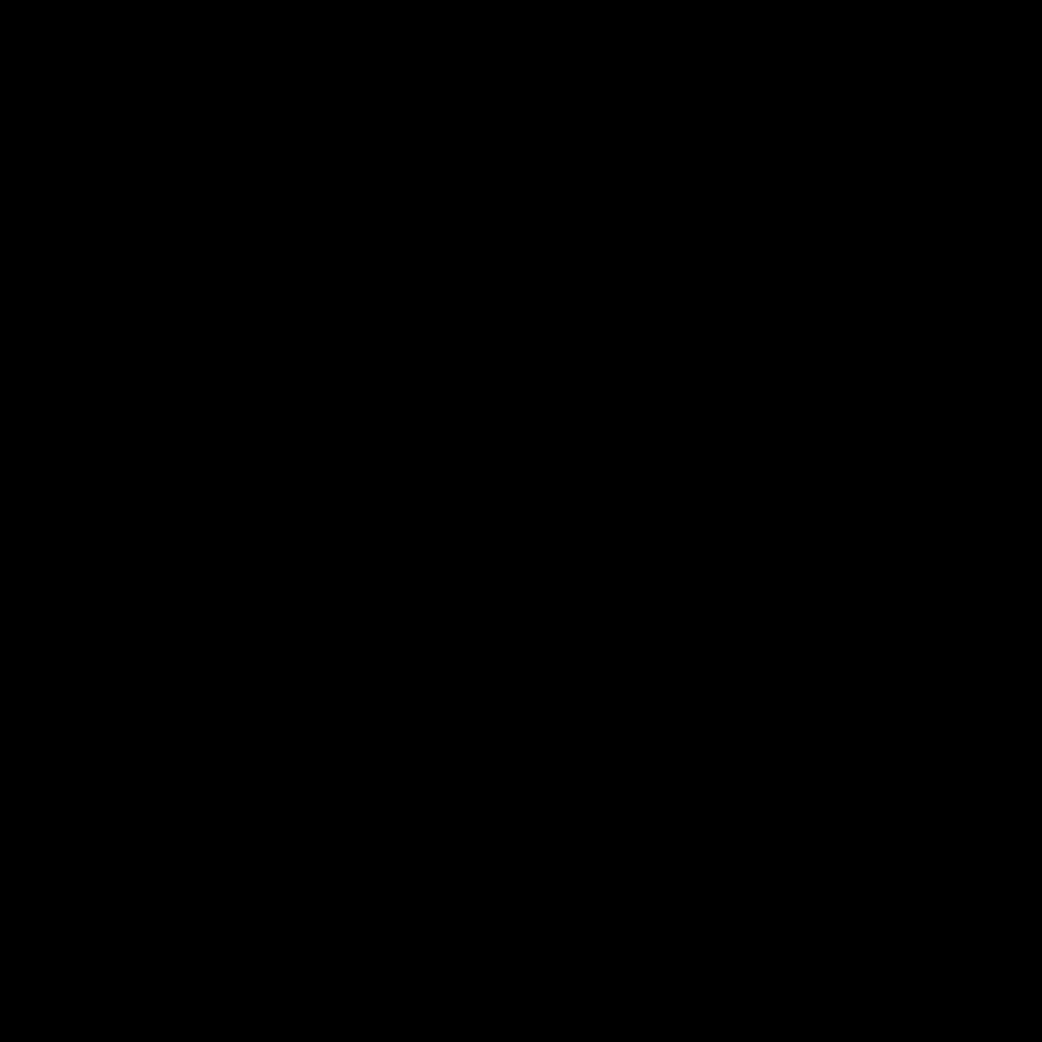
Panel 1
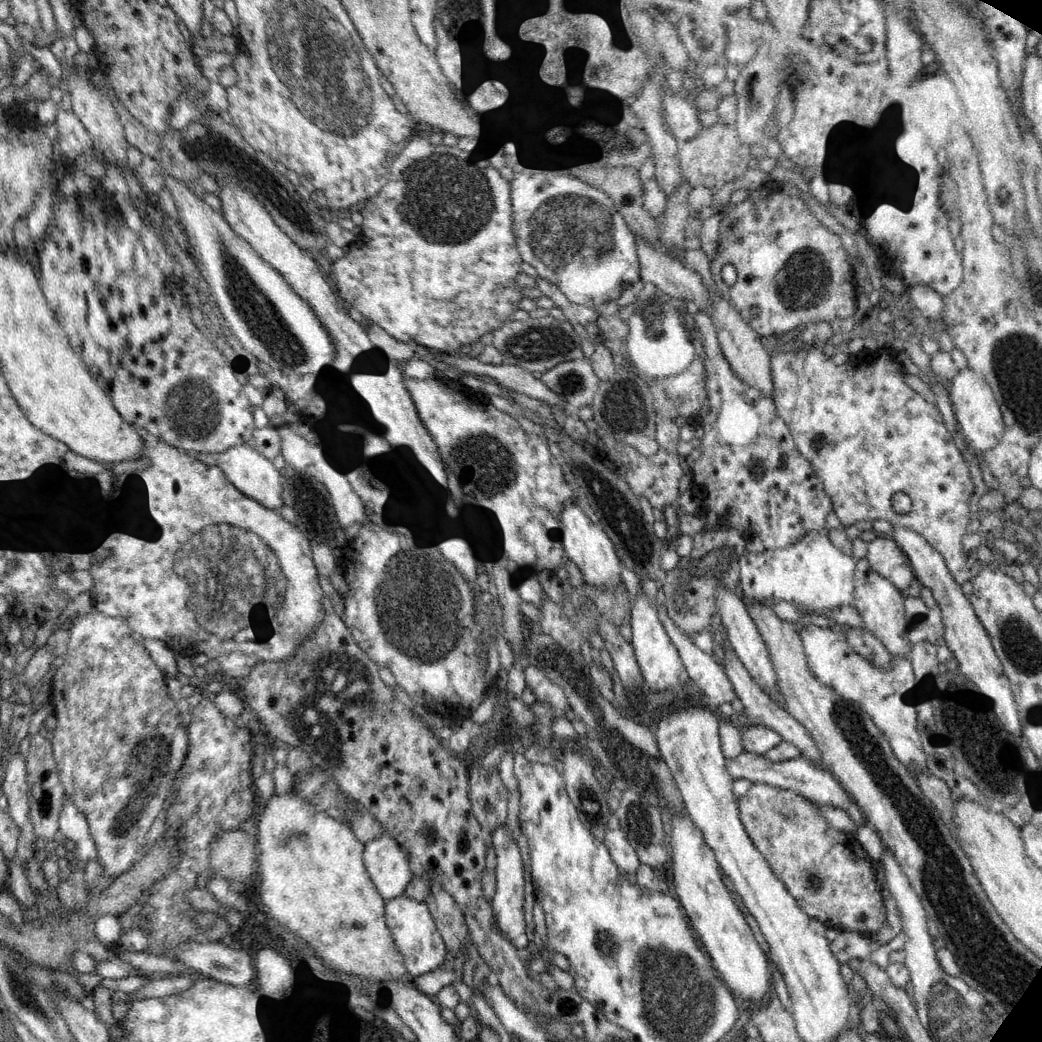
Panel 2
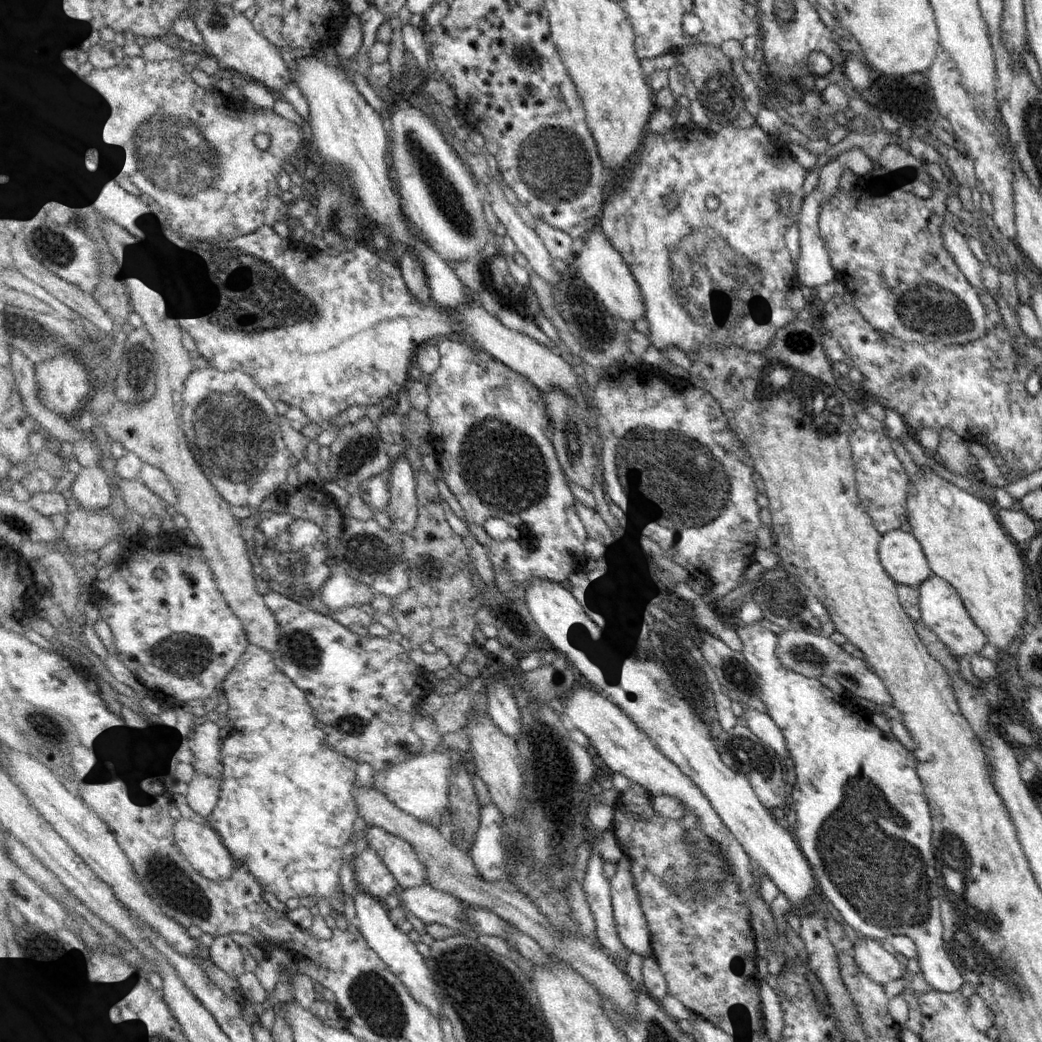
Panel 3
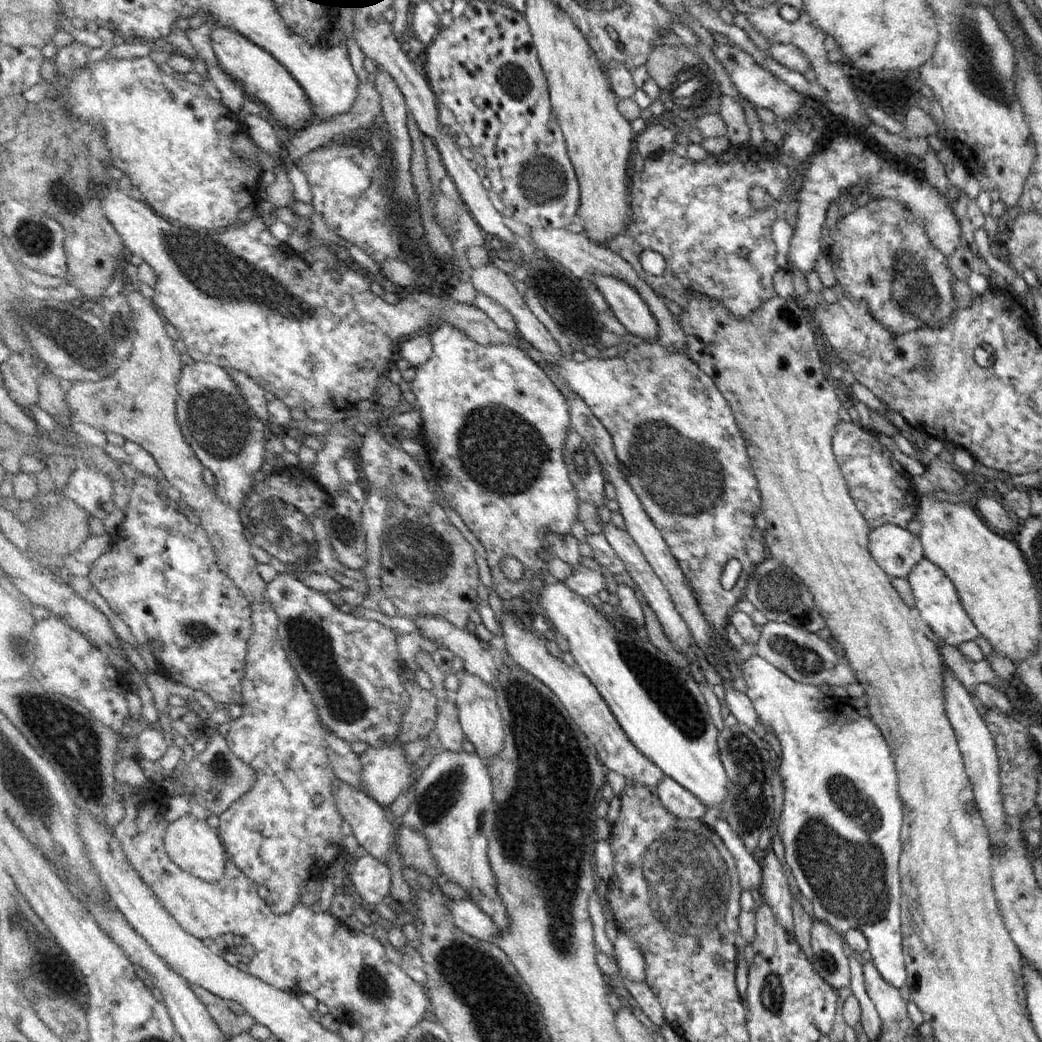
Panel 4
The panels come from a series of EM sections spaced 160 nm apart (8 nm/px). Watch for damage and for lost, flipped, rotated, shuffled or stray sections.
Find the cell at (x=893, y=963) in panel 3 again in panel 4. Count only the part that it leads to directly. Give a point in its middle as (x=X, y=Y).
(x=828, y=957)

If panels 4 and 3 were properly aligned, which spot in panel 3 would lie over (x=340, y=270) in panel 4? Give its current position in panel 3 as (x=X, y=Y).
(x=348, y=267)

